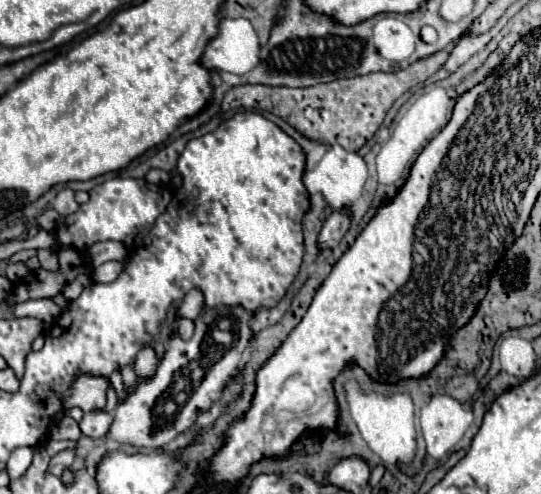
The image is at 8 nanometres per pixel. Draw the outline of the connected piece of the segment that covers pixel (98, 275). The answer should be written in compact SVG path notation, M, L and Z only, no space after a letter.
M106 262L92 270L92 278L96 282L112 282L114 278L120 276L122 270L124 270L124 262Z

